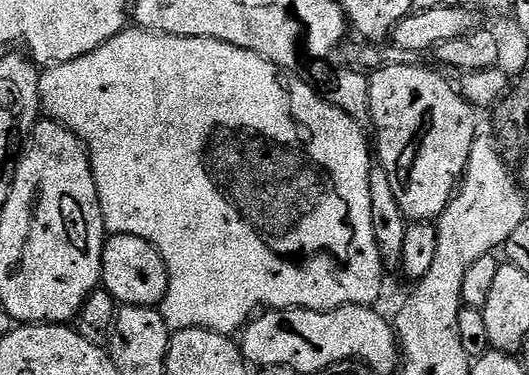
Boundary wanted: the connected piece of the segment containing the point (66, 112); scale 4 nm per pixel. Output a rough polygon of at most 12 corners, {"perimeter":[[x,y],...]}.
{"perimeter":[[125,28],[40,75],[169,330],[375,306],[370,141]]}

